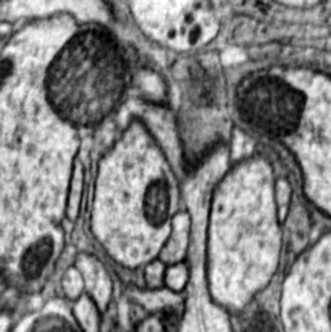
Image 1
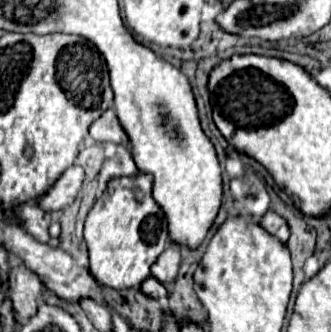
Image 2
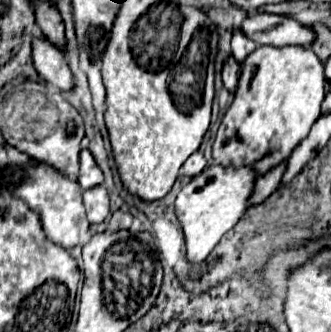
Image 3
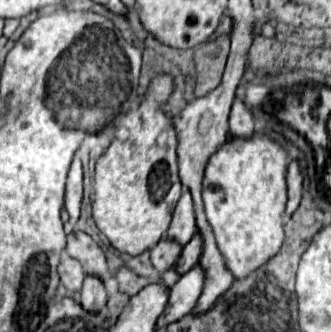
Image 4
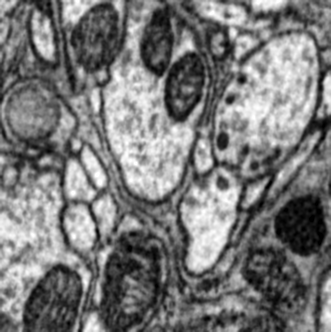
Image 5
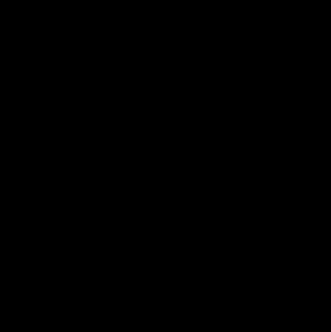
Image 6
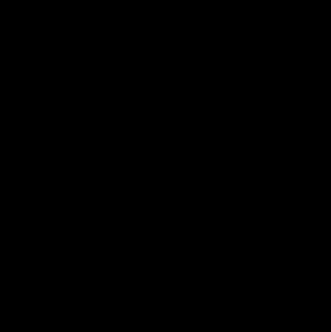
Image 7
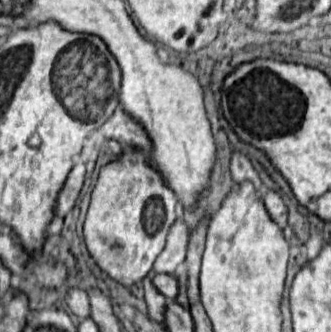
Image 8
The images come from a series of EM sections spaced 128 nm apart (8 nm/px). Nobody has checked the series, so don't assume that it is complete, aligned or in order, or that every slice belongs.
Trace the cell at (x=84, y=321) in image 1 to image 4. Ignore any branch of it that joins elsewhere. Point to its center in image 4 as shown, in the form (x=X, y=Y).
(x=93, y=297)

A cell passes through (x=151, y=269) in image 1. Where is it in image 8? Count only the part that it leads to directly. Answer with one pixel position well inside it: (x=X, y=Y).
(x=157, y=303)

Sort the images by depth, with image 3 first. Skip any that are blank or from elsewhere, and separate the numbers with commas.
3, 5, 4, 1, 8, 2

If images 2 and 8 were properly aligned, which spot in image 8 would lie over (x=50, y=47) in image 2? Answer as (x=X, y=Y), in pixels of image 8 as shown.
(x=50, y=46)

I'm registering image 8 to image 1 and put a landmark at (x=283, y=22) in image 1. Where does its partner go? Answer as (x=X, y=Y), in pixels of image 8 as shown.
(x=283, y=24)

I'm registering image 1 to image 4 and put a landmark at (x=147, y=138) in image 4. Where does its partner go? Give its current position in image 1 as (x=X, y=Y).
(x=145, y=131)

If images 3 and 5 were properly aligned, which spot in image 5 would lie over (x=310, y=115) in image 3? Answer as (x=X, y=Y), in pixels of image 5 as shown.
(x=315, y=97)

